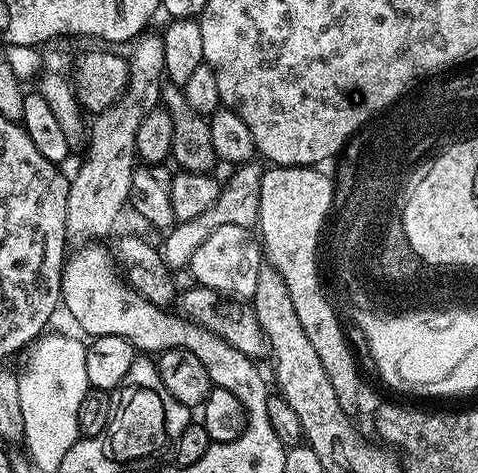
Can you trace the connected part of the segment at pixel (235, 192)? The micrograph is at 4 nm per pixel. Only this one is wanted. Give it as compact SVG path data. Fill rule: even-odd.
M245 163L238 166L233 172L235 173L228 179L227 183L225 181L222 184L217 203L209 211L197 215L195 219L178 222L175 228L164 236L166 239L164 245L161 245L161 252L163 261L169 269L178 271L181 267L186 268L190 264L193 252L197 251L197 248L217 226L252 228L258 222L260 166L255 166L255 163Z

